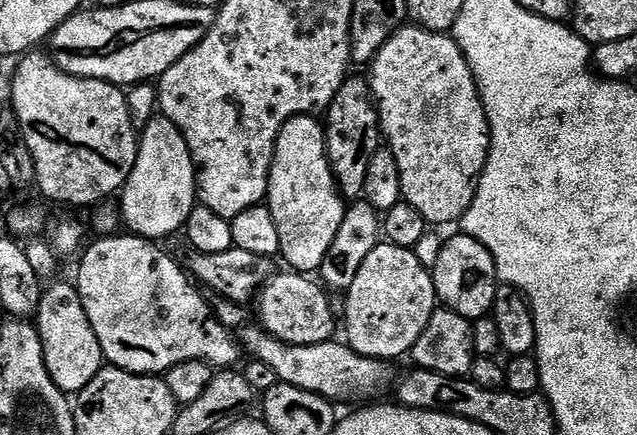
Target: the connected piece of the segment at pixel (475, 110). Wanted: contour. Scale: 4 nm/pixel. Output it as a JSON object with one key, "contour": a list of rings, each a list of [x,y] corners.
{"contour":[[[403,26],[384,42],[368,71],[381,135],[400,166],[405,203],[416,206],[430,226],[461,221],[490,153],[490,123],[460,46],[453,35]]]}

